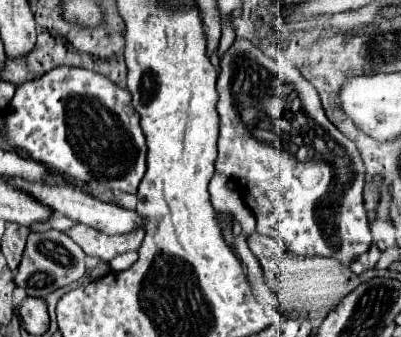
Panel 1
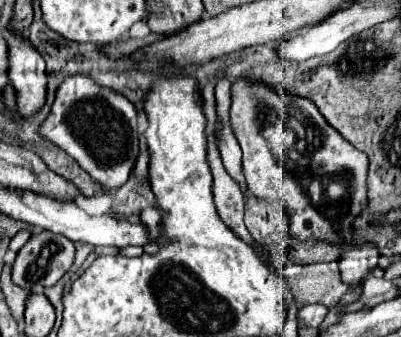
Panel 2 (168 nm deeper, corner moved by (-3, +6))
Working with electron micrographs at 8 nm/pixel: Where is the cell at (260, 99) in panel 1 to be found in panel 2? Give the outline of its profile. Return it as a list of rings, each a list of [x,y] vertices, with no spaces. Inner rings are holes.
[[[238,77],[232,83],[232,105],[230,105],[230,127],[238,145],[244,153],[242,165],[248,181],[250,193],[266,203],[278,203],[284,207],[288,215],[288,233],[294,241],[308,239],[326,239],[336,243],[340,253],[340,273],[344,283],[356,285],[360,283],[368,271],[378,265],[378,245],[354,245],[354,221],[368,207],[368,155],[360,153],[346,141],[318,111],[318,107],[302,95],[294,93],[278,93],[274,87],[252,81],[248,77]]]

